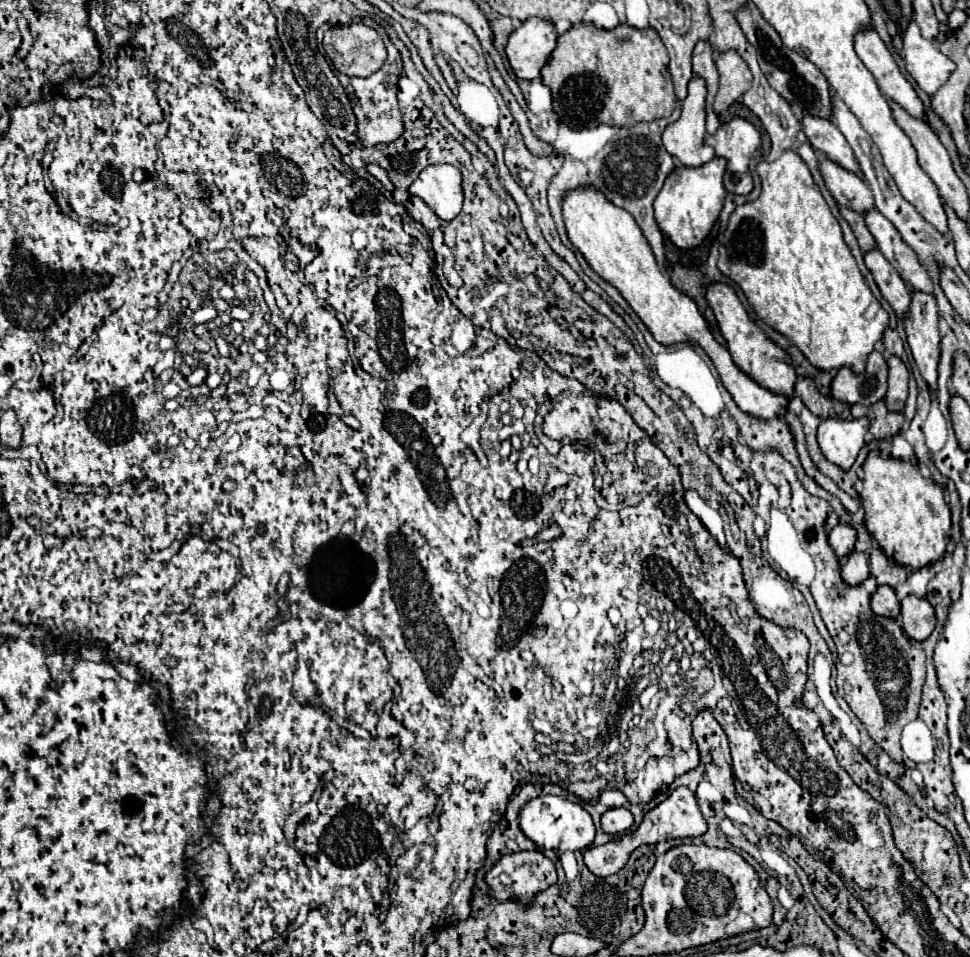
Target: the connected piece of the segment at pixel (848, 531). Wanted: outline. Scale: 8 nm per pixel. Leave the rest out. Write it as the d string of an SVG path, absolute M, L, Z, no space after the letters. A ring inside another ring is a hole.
M839 523L839 525L829 533L829 545L833 547L833 551L835 551L835 555L837 555L839 559L847 557L847 555L853 551L855 541L857 541L857 537L855 537L855 533L853 533L853 527L847 525L847 523Z

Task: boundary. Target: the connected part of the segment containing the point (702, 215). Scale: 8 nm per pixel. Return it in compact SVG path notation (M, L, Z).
M715 157L701 167L677 167L655 199L655 221L663 235L679 249L695 249L709 235L723 209L725 159Z

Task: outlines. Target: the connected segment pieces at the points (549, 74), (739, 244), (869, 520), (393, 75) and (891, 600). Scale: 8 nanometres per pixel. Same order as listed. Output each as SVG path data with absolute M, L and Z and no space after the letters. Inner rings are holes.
M579 23L557 39L555 51L549 55L547 63L541 69L541 79L551 89L553 111L557 113L559 123L571 129L591 129L599 125L631 127L641 121L669 117L673 113L675 93L667 65L667 49L651 27L639 31L629 25L617 25L615 29L605 31L597 29L591 23Z
M785 151L773 163L759 163L757 173L761 177L763 191L755 201L745 203L731 213L719 245L719 271L741 287L757 317L799 347L815 369L837 371L841 367L851 367L853 373L863 373L869 353L875 349L875 343L883 339L883 333L889 327L887 313L865 285L861 271L843 241L841 227L831 215L829 205L821 197L801 157L793 151ZM871 305L877 309L869 319L865 317L865 311Z
M877 451L867 455L863 473L859 499L865 509L865 527L881 551L909 569L937 563L945 555L951 529L951 513L943 499L943 489L927 479L919 467L901 459L881 457Z
M365 19L367 26L371 26L377 30L380 38L382 39L385 47L387 47L387 59L381 65L381 69L377 73L373 73L371 77L347 77L339 71L333 70L334 74L339 77L343 89L347 91L347 97L351 101L355 119L357 119L357 137L361 141L363 147L373 147L379 143L391 143L395 141L401 133L403 133L403 121L401 121L401 111L397 105L397 79L401 75L401 57L397 53L397 49L393 47L389 37L385 33L384 28L378 25L373 19Z
M879 585L877 591L871 595L871 609L875 615L897 619L899 617L899 601L895 597L893 587Z

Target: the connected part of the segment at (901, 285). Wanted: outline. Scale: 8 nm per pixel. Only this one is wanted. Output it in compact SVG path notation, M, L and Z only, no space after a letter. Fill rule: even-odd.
M869 249L863 253L863 257L865 257L867 269L873 273L873 279L883 299L895 309L897 317L905 317L909 307L909 297L911 297L905 281L899 277L893 265L881 255L879 249Z

